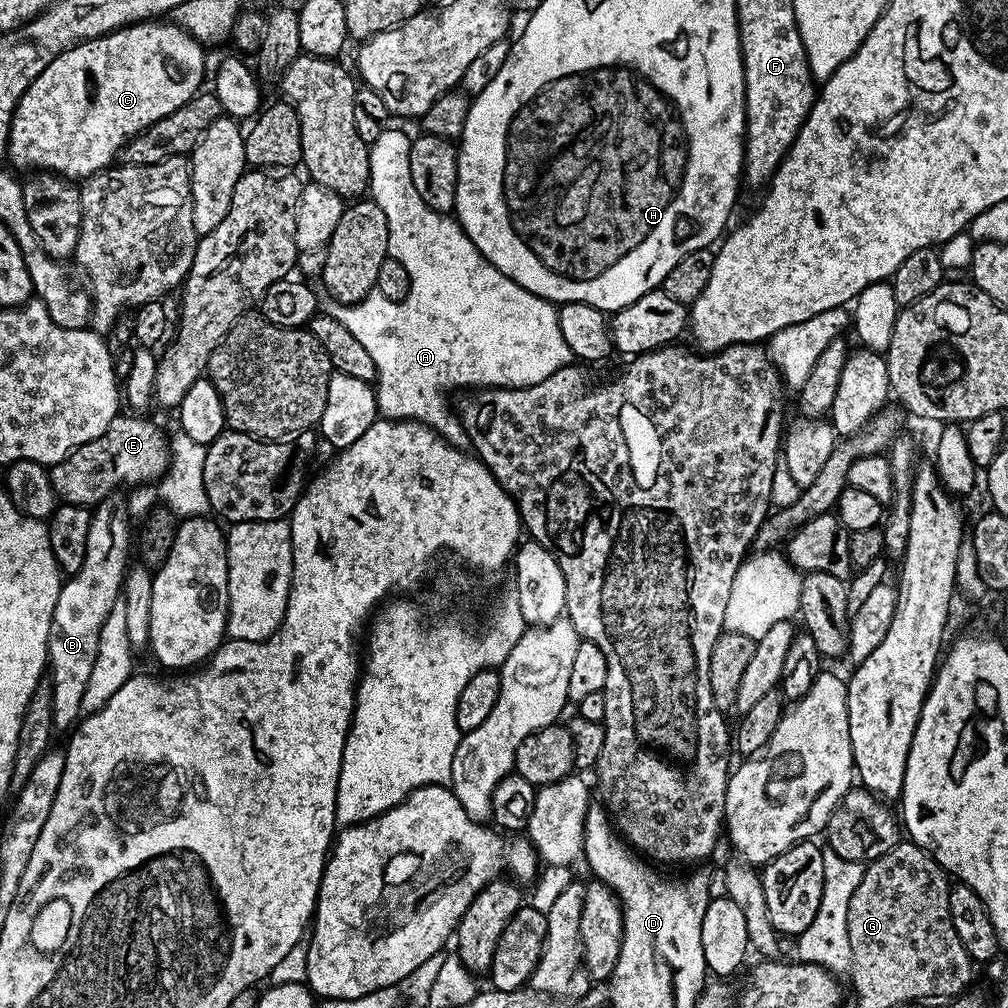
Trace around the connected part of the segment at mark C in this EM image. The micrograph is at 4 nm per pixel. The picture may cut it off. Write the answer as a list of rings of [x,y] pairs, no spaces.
[[[153,18],[144,21],[142,24],[127,24],[125,28],[120,28],[116,32],[99,36],[93,40],[87,40],[81,44],[75,44],[70,50],[58,54],[58,58],[54,58],[54,62],[50,62],[50,66],[46,66],[46,70],[42,70],[42,74],[38,74],[38,78],[34,78],[34,82],[30,82],[30,86],[24,91],[18,106],[14,110],[12,121],[10,122],[8,151],[6,153],[6,159],[13,164],[11,167],[13,169],[32,168],[28,170],[52,172],[67,181],[83,182],[89,176],[94,175],[95,172],[101,172],[104,168],[109,167],[119,157],[120,151],[125,144],[131,142],[142,130],[146,130],[154,122],[158,122],[158,118],[166,118],[166,114],[174,114],[174,110],[186,106],[186,102],[190,102],[193,96],[201,91],[203,85],[200,83],[204,80],[205,45],[201,41],[194,39],[189,32],[184,31],[175,22],[169,22],[169,24],[160,23],[164,22]]]

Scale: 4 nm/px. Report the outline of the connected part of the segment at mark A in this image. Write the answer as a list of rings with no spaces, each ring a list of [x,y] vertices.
[[[389,126],[386,130],[382,130],[382,134],[378,134],[378,138],[368,150],[368,157],[370,158],[370,199],[378,206],[382,206],[382,214],[386,214],[388,251],[394,259],[402,262],[402,266],[406,266],[406,274],[410,274],[410,282],[412,283],[410,294],[402,302],[390,302],[390,298],[382,298],[382,294],[374,290],[361,304],[333,303],[332,308],[330,308],[330,315],[338,318],[338,322],[342,322],[342,326],[346,326],[350,330],[350,334],[354,334],[354,338],[358,338],[358,342],[362,342],[362,346],[366,346],[370,358],[374,358],[374,366],[376,367],[374,387],[376,389],[376,406],[379,415],[389,420],[417,420],[419,424],[426,424],[429,428],[433,428],[448,443],[460,446],[466,440],[464,427],[460,425],[457,413],[453,409],[452,412],[448,409],[448,400],[444,397],[447,392],[452,392],[455,388],[464,388],[460,390],[529,388],[546,378],[550,378],[550,374],[554,374],[558,369],[573,363],[574,357],[570,346],[566,346],[566,338],[562,338],[562,330],[558,328],[557,305],[551,300],[544,300],[530,290],[518,286],[518,282],[514,282],[506,274],[502,274],[502,270],[495,268],[478,250],[478,246],[474,246],[474,242],[466,235],[459,220],[451,215],[430,210],[430,206],[426,206],[426,202],[422,202],[422,197],[414,186],[414,178],[410,178],[410,146],[412,142],[413,137],[411,135],[407,136],[402,129],[396,128],[396,126]]]

